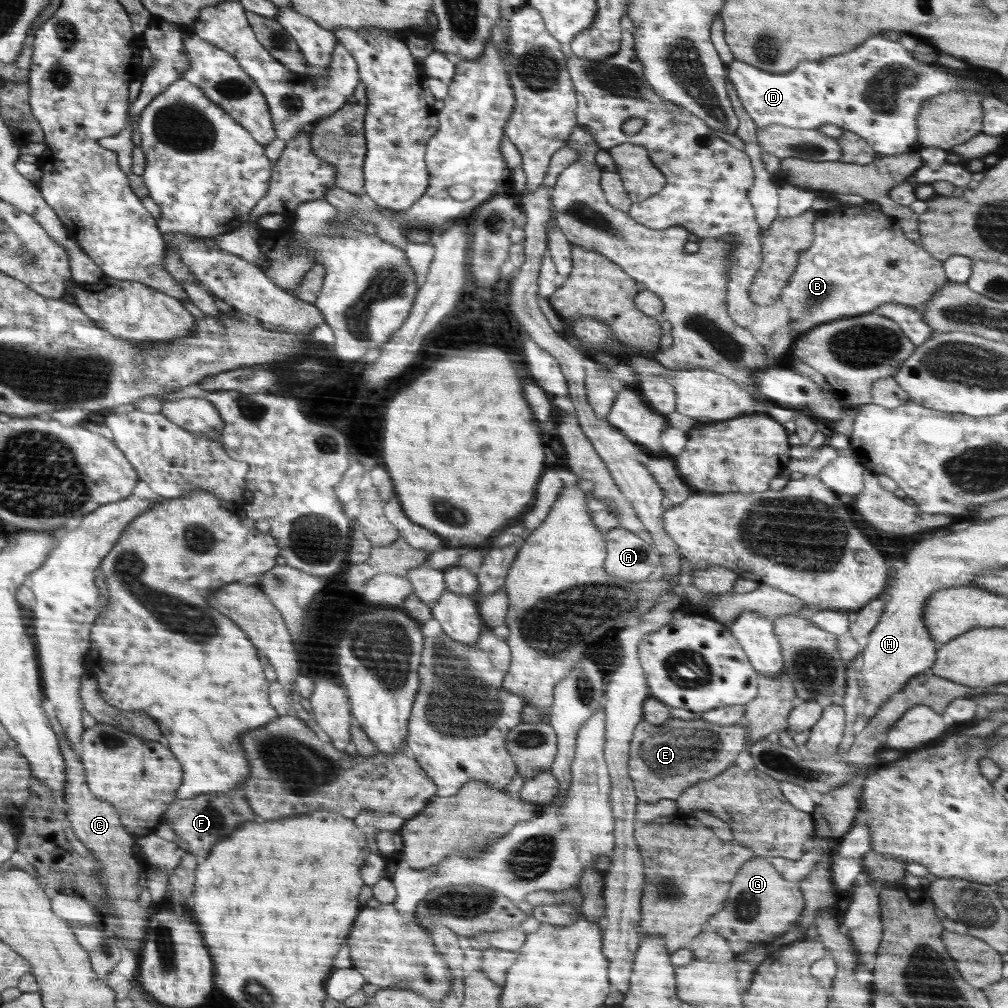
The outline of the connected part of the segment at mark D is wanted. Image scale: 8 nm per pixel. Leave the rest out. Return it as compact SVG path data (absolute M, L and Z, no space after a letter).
M872 36L870 40L866 40L852 52L830 56L820 62L798 64L798 68L790 72L765 72L736 59L727 65L726 69L728 80L734 84L738 100L758 129L769 127L771 124L783 124L792 128L817 130L820 124L836 124L842 130L846 129L861 136L878 155L886 157L919 149L916 146L918 142L917 118L925 100L951 90L971 90L980 93L981 96L984 91L992 93L980 82L956 76L950 70L946 70L946 62L934 64L916 59L912 52L902 48L902 44L898 44L896 40L890 40L884 36Z

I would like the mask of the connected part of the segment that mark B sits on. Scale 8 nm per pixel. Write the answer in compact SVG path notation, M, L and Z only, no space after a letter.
M842 204L836 209L818 211L813 222L812 244L800 251L794 276L782 288L780 304L788 308L790 324L799 336L810 329L844 317L874 312L884 303L900 303L920 308L928 304L932 296L946 284L943 261L934 258L922 244L908 239L901 223L891 215L880 211L863 211L857 205Z

